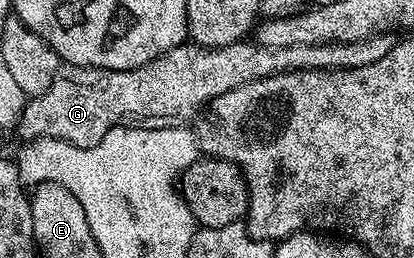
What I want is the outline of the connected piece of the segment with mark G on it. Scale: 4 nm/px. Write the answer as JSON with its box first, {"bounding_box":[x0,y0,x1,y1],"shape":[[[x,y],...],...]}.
{"bounding_box":[17,32,396,146],"shape":[[[388,32],[374,34],[360,42],[326,42],[320,46],[293,48],[265,48],[251,40],[214,48],[184,44],[132,70],[102,70],[92,66],[63,64],[57,76],[53,76],[53,84],[49,84],[43,94],[34,95],[26,103],[17,126],[28,134],[28,139],[60,138],[74,146],[97,144],[105,132],[118,126],[182,126],[190,123],[190,118],[198,119],[201,111],[210,107],[214,98],[233,88],[241,88],[241,84],[290,70],[363,68],[365,64],[377,64],[381,56],[389,56],[396,41],[396,35]]]}

